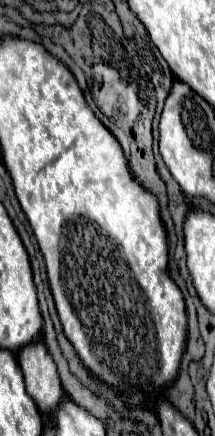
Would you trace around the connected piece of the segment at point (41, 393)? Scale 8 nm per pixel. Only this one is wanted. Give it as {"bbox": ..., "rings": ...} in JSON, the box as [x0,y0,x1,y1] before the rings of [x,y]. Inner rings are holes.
{"bbox":[18,342,64,412],"rings":[[[42,342],[28,344],[20,350],[18,364],[26,380],[26,390],[34,398],[36,406],[44,412],[54,412],[64,398],[64,392],[54,368],[54,360],[50,360],[50,352],[46,352],[46,346]]]}

